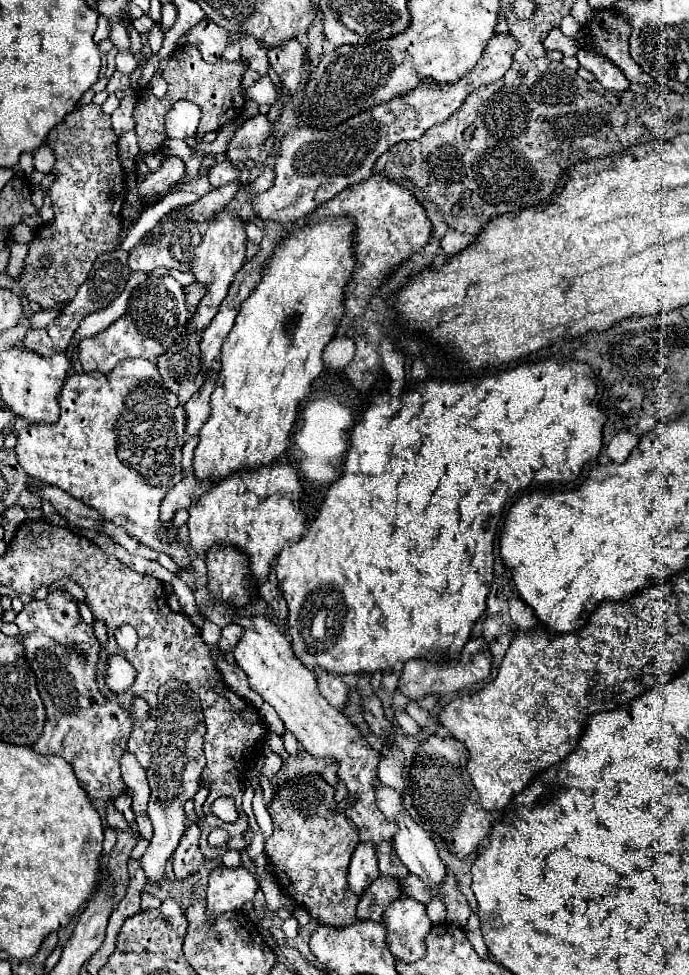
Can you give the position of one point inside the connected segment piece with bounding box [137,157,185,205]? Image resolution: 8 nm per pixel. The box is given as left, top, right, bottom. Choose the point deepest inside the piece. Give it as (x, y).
(154, 187)

